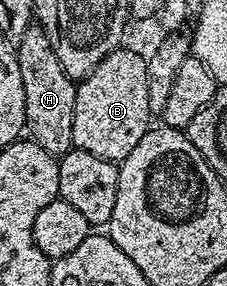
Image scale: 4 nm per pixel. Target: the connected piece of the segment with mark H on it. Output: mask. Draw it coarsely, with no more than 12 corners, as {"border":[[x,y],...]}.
{"border":[[41,25],[18,38],[29,139],[71,150],[77,83]]}

